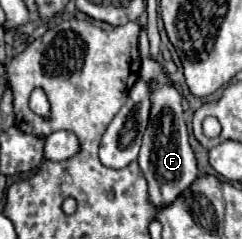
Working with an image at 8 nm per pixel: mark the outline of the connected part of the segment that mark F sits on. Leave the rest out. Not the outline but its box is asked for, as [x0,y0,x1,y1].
[139,57,197,207]

